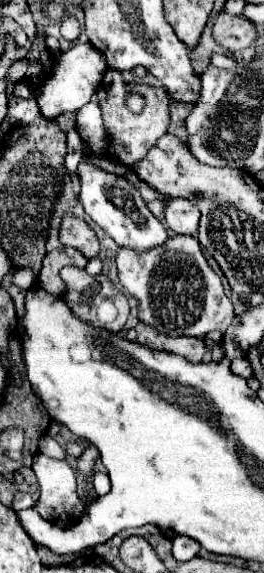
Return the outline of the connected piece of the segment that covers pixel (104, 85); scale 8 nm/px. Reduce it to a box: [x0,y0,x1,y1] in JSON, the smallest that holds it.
[96,68,168,168]

